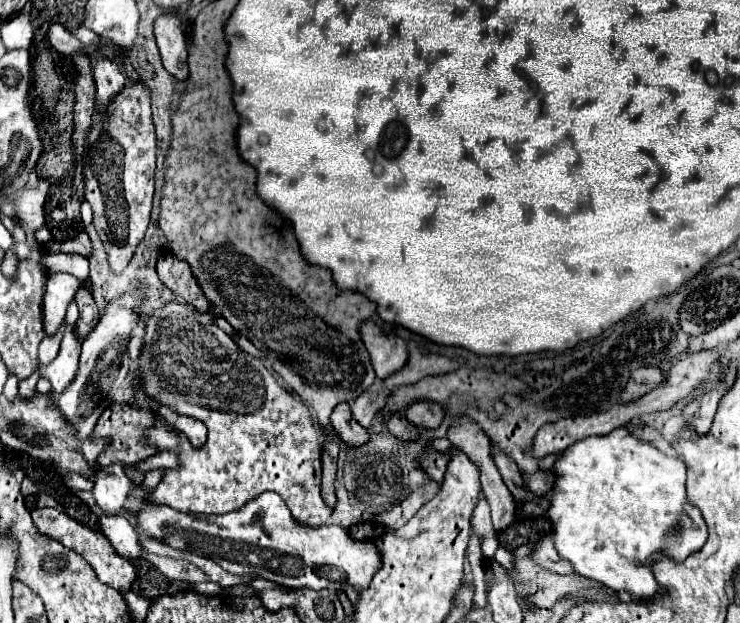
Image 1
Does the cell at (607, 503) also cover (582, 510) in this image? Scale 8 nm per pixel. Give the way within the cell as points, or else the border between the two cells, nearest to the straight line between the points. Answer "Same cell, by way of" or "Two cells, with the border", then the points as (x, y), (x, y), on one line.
Same cell, by way of (597, 504)

